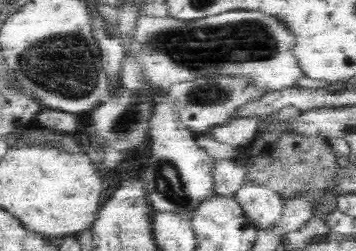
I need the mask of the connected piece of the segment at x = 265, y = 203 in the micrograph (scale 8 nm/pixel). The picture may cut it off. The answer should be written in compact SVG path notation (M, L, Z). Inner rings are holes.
M245 180L241 189L232 197L241 204L247 220L257 230L269 229L281 219L283 198L268 187Z

